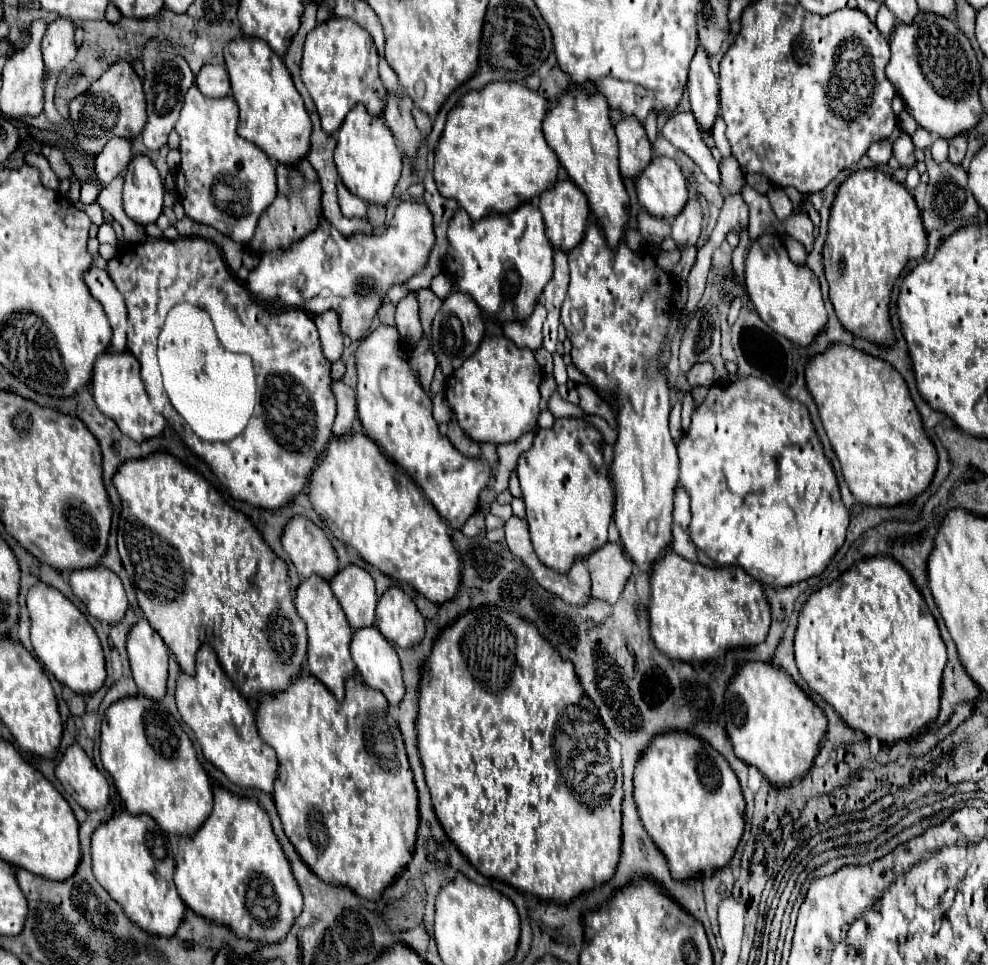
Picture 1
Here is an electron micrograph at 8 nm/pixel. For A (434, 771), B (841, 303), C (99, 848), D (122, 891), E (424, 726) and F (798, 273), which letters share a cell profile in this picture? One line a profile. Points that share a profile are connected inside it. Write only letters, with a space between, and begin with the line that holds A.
A E
B
C D
F

